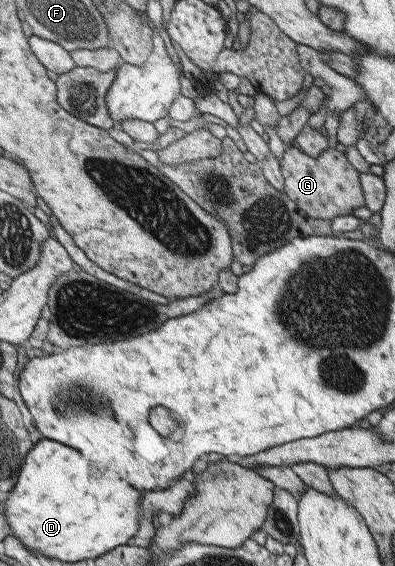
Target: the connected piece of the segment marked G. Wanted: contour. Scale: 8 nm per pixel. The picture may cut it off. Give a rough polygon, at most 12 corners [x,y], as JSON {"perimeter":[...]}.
{"perimeter":[[284,147],[283,193],[330,220],[363,206],[357,171],[335,148]]}

